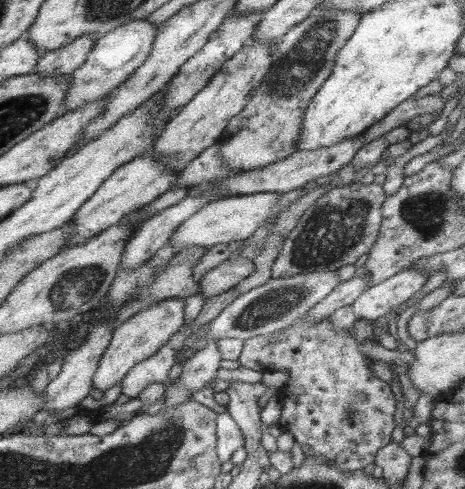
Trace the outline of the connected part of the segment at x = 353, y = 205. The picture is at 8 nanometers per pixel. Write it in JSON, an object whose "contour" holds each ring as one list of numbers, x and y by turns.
{"contour":[[357,180,326,191,303,213,298,225,283,241,271,269,271,279,326,270,337,272,348,264,354,265,362,255,369,254,374,242,378,240,385,199,383,185,364,185]]}

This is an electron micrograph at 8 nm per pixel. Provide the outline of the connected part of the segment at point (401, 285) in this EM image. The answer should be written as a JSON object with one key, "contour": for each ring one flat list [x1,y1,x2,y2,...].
{"contour":[[405,269,385,282,368,288,351,304,356,318,374,322,396,306,410,300,428,279,426,274,418,270]]}

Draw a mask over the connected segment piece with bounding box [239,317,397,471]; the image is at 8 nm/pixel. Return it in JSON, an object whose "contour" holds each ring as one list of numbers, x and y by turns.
{"contour":[[330,317,307,325,302,321,287,328,274,344,268,344,270,335,257,335,244,341,240,364,250,370,274,372,286,370,290,379,279,399,281,415,278,428,290,433,306,457,318,455,327,465,343,471,357,471,374,462,376,453,392,439,396,398,392,385,377,377,369,367,370,359,358,349,352,330,331,329]]}

